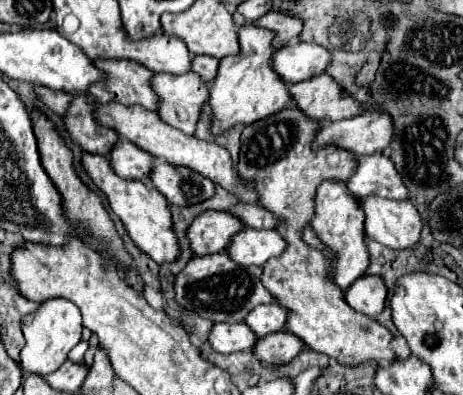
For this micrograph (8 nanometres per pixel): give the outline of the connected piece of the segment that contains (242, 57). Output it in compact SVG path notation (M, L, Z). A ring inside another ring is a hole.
M246 24L240 28L240 54L234 60L234 56L226 56L220 60L218 74L214 78L214 84L210 88L210 108L212 108L212 126L210 132L214 136L220 136L234 128L236 124L252 124L260 118L268 118L288 104L288 86L278 78L278 74L270 68L270 58L274 54L272 48L274 34L264 28L256 28L252 24Z

